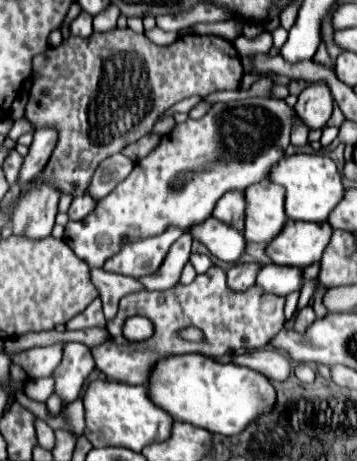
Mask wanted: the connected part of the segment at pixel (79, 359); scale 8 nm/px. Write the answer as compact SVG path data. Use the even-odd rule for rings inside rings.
M69 342L69 344L63 346L63 358L51 374L53 380L55 380L53 394L57 394L61 398L63 408L69 402L79 398L83 384L89 378L93 368L95 368L93 354L85 344Z

